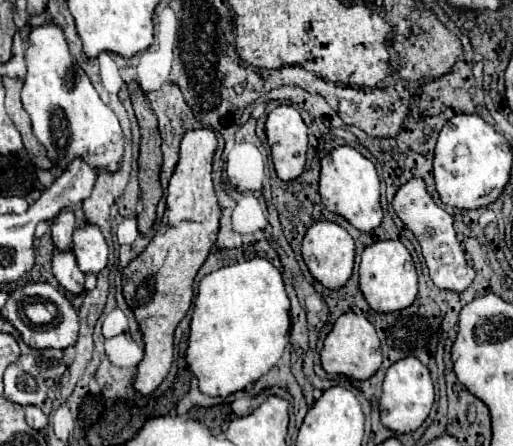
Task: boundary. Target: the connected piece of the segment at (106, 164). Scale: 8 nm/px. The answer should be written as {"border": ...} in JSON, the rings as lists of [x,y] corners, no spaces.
{"border":[[[58,24],[32,28],[26,40],[28,74],[22,88],[22,104],[32,118],[32,132],[46,148],[54,172],[66,172],[68,164],[82,158],[96,172],[116,172],[124,156],[124,134],[116,114],[100,100],[88,76],[68,52],[64,32]]]}

